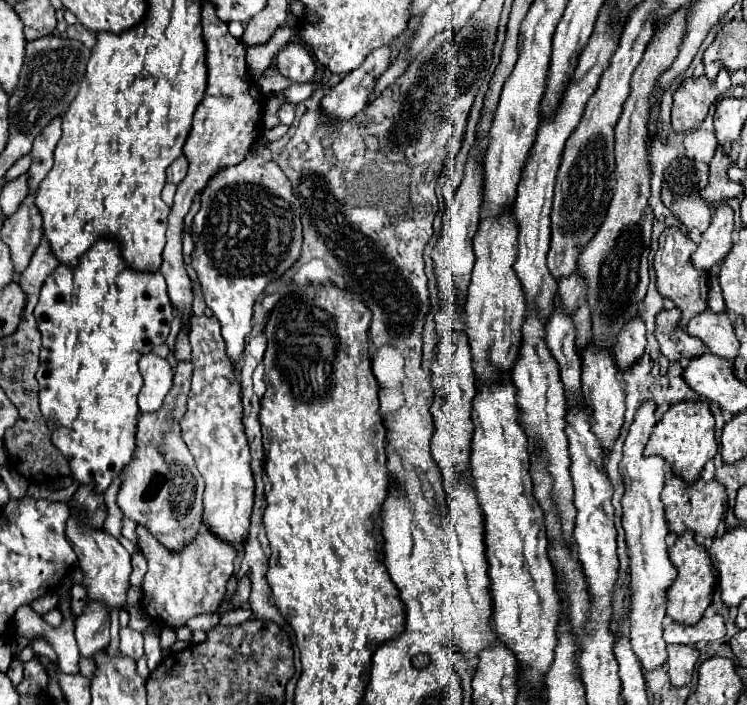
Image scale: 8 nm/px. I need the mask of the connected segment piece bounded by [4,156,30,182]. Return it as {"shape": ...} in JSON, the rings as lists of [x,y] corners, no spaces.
{"shape":[[[22,156],[22,158],[20,158],[20,160],[18,160],[18,162],[16,162],[8,172],[6,172],[6,176],[4,176],[4,178],[6,178],[6,182],[16,180],[16,178],[18,178],[18,176],[22,176],[28,168],[30,168],[30,156]]]}

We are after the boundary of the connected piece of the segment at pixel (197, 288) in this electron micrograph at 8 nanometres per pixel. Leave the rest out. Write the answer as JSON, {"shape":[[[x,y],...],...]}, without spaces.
{"shape":[[[192,283],[192,291],[194,294],[194,300],[192,303],[192,312],[196,316],[204,315],[206,303],[204,302],[204,296],[200,283]]]}

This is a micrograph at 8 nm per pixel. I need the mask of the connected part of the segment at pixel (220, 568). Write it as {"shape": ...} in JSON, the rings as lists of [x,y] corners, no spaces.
{"shape":[[[206,522],[200,524],[194,542],[186,544],[182,552],[172,552],[162,546],[144,526],[136,526],[138,548],[148,562],[148,572],[142,580],[142,590],[146,598],[146,612],[162,622],[164,626],[180,628],[186,620],[198,614],[216,612],[218,604],[226,594],[226,582],[234,572],[234,560],[238,550],[218,538]]]}

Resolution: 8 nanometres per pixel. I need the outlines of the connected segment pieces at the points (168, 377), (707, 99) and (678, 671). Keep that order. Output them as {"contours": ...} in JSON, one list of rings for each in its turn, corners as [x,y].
{"contours":[[[[152,352],[142,356],[138,366],[140,374],[144,376],[144,386],[138,394],[140,412],[154,412],[158,406],[162,406],[162,400],[172,386],[172,366],[166,358],[160,358]]],[[[720,70],[716,80],[686,78],[680,88],[674,92],[672,104],[672,128],[676,132],[688,132],[696,128],[708,114],[708,108],[718,102],[730,88],[730,76],[726,70]]],[[[670,644],[668,646],[668,674],[672,686],[680,688],[692,680],[694,666],[698,662],[700,652],[688,644]]]]}

